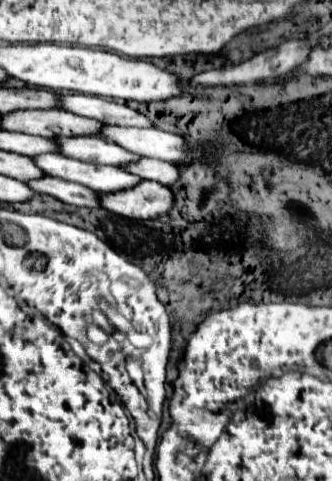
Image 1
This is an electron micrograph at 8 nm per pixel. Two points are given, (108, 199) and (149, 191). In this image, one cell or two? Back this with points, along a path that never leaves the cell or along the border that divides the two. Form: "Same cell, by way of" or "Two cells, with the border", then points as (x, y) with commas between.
Same cell, by way of (138, 192)

